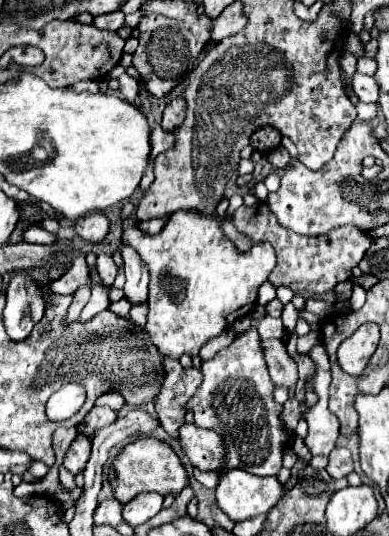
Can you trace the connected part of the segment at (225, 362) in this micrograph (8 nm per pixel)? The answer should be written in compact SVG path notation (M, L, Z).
M254 327L240 333L232 345L220 351L214 359L204 361L200 371L204 373L204 381L196 395L186 403L186 409L194 411L196 425L214 429L218 435L222 435L226 443L222 473L236 467L260 477L278 475L282 469L282 451L286 449L288 435L280 427L278 413L282 411L282 405L274 403L274 383L268 375L260 337Z

